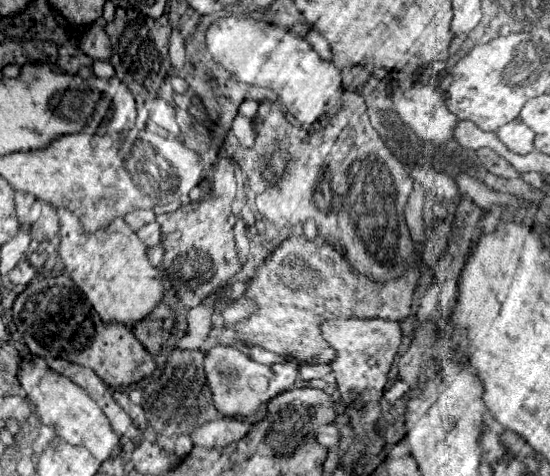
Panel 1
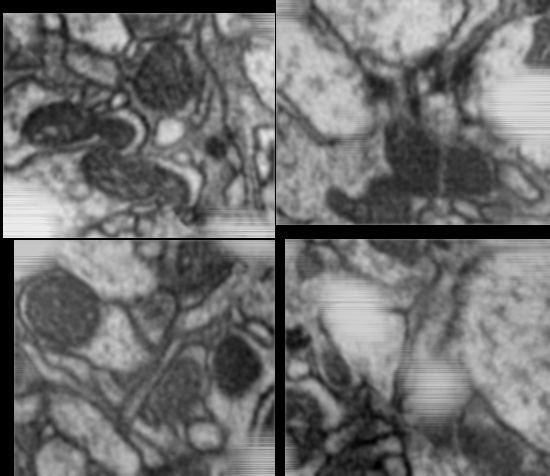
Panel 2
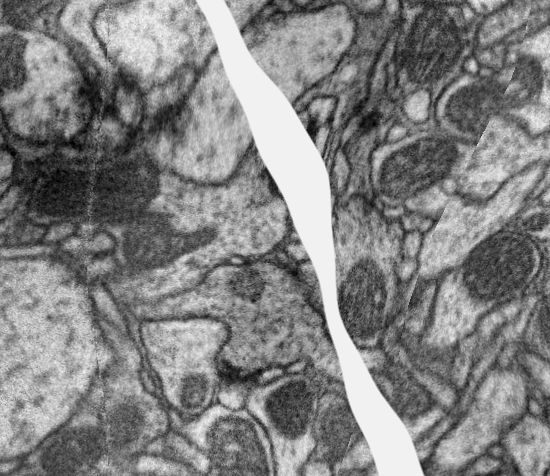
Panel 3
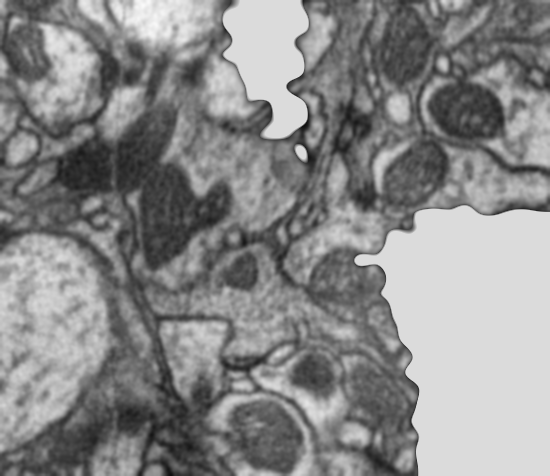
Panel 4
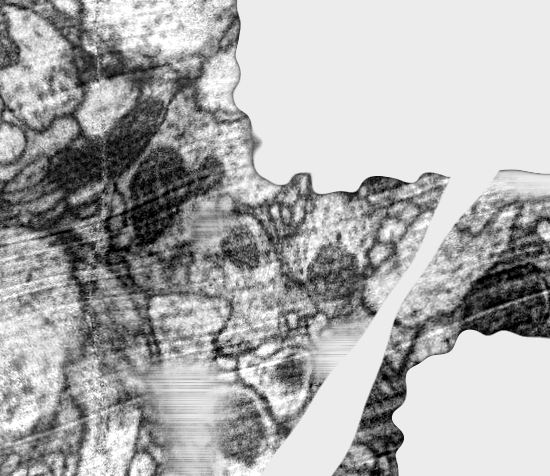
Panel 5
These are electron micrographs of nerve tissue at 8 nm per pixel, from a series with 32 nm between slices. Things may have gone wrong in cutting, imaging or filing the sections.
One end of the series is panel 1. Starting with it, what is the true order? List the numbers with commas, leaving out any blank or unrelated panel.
1, 5, 4, 2, 3

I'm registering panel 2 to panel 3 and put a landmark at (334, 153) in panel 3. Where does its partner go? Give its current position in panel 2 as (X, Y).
(245, 178)

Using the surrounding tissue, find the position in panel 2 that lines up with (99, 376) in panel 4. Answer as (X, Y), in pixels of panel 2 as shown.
(473, 384)

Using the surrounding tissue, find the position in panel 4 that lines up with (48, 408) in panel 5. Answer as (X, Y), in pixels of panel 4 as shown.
(57, 416)

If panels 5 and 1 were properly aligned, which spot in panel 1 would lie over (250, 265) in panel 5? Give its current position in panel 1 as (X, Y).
(288, 283)

